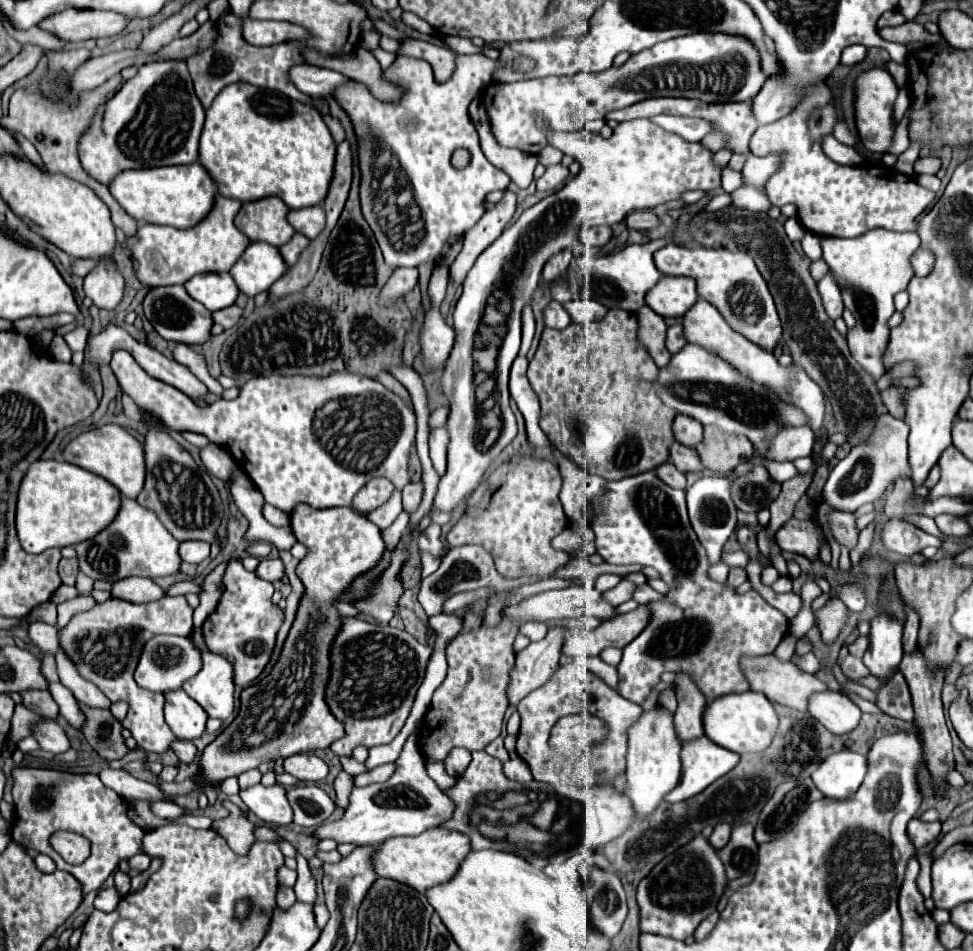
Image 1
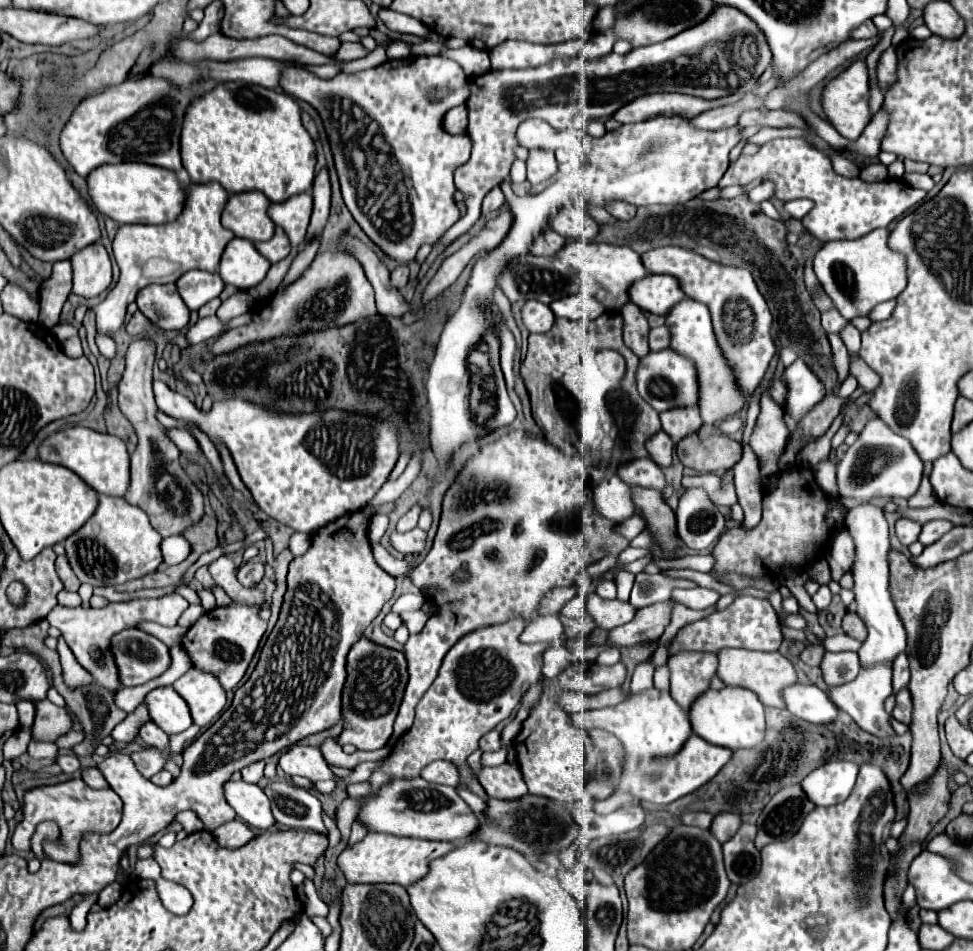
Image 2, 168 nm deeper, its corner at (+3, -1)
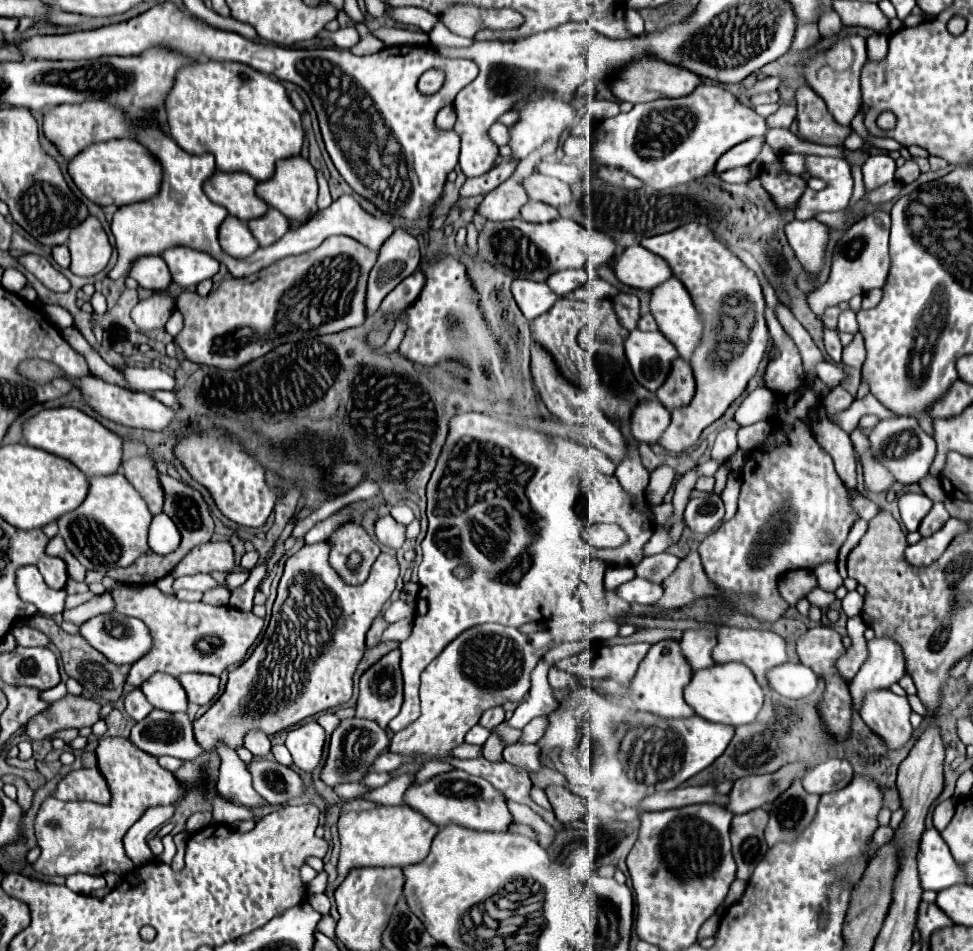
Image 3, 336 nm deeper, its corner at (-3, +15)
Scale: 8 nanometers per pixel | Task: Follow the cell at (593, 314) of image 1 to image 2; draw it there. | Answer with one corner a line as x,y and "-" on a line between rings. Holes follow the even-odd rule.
568,296
562,300
554,300
554,304
550,304
550,308
556,316
568,318
568,320
596,320
606,310
592,296
588,296
588,298

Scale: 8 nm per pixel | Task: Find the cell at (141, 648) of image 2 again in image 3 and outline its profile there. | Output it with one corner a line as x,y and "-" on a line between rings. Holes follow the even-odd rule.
118,612
98,614
90,620
86,620
80,626
80,634
92,648
102,652
114,664
134,664
152,646
152,636
148,636
148,628
144,628
142,620
136,620
136,618
118,614

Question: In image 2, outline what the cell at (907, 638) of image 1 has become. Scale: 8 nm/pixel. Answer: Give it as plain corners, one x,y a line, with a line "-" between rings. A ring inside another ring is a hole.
900,652
894,660
894,680
892,680
892,686
894,686
894,692
902,690
904,686
908,686
908,680
910,680
910,666
908,666
908,656
906,652

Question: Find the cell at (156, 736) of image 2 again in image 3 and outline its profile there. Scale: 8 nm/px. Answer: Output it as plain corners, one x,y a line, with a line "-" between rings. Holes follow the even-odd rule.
136,688
136,690
132,690
132,692
126,694
126,698
124,698
124,710
126,710
134,720
142,720
144,716
148,716
148,712
152,710
152,706
148,704
146,696
142,694
142,690

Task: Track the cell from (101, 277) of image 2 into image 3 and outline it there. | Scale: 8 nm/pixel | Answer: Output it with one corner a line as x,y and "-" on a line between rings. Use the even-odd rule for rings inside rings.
88,216
84,222
72,228
66,246
72,256
70,270
76,276
94,276
102,272
112,254
108,236
94,216

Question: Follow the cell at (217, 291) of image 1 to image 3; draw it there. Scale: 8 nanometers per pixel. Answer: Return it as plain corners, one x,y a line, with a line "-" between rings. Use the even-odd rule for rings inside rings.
186,246
168,248
160,256
164,258
164,262
170,268
172,282
180,284
182,288
190,288
190,286
196,286
198,282
202,282
206,278
212,278
220,266
206,252
186,248

